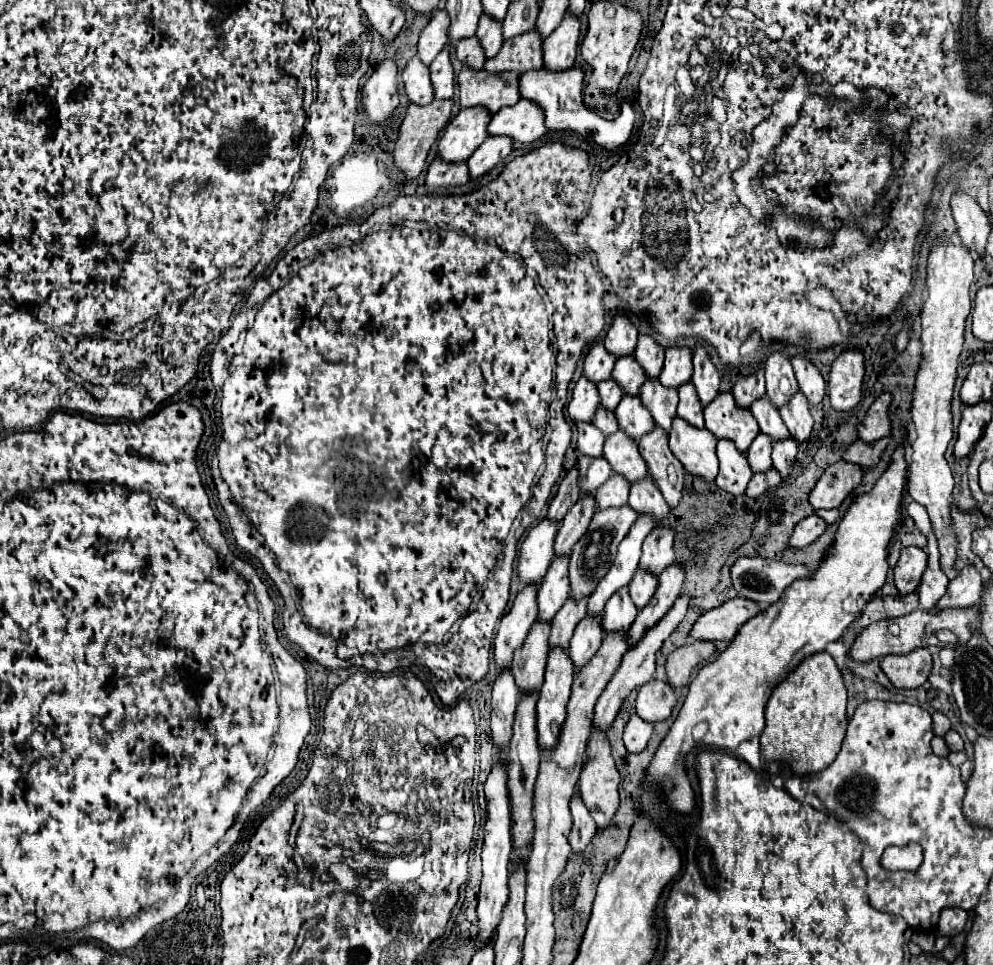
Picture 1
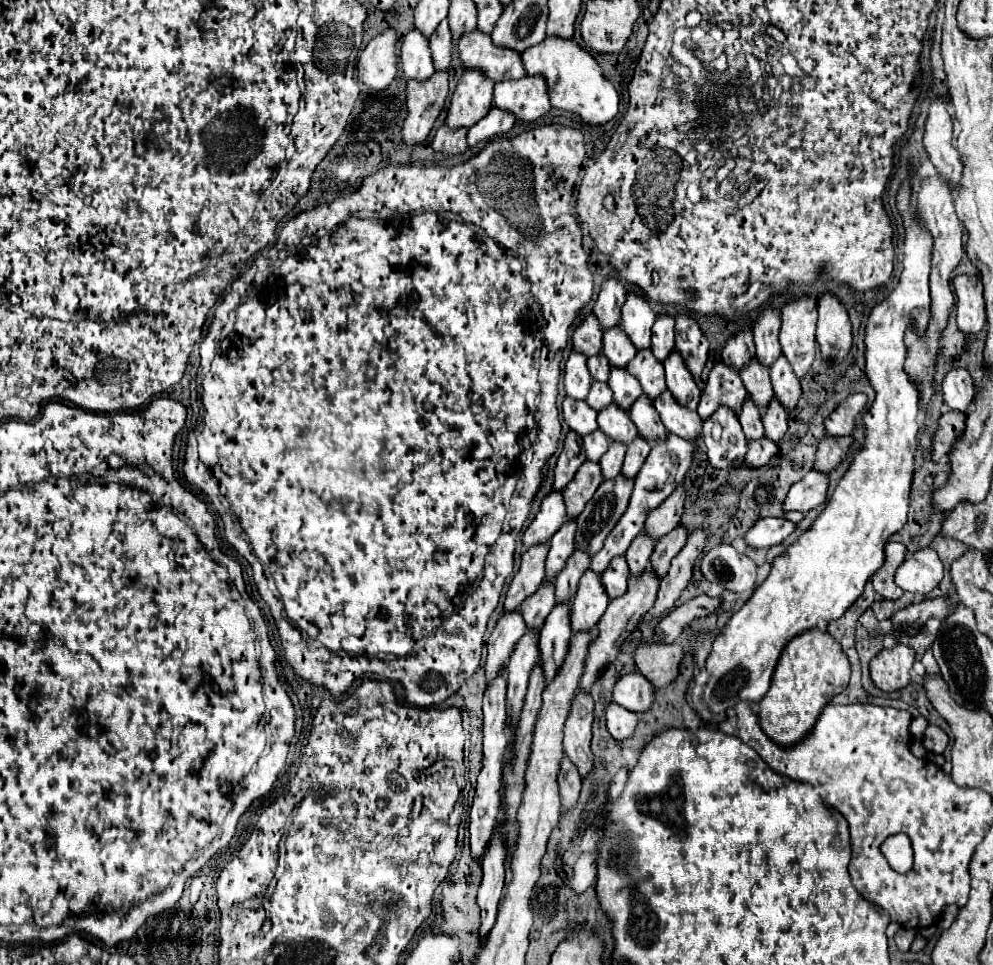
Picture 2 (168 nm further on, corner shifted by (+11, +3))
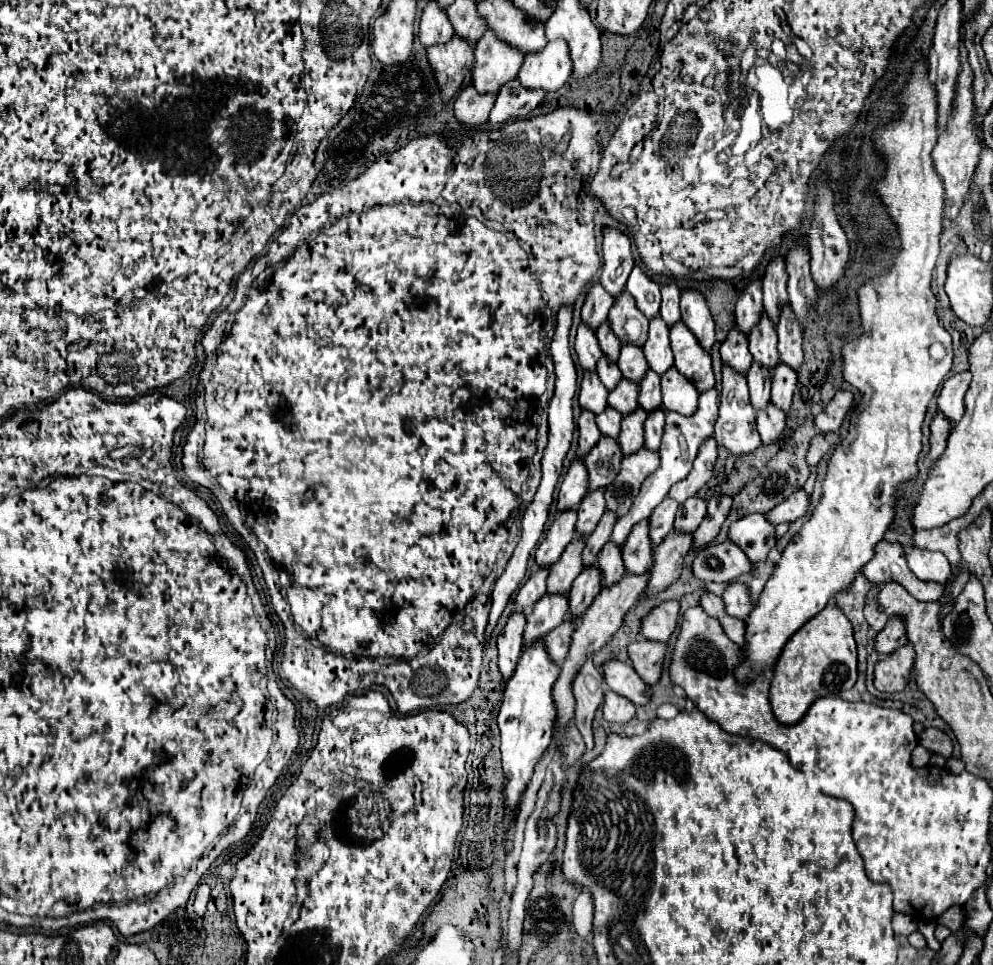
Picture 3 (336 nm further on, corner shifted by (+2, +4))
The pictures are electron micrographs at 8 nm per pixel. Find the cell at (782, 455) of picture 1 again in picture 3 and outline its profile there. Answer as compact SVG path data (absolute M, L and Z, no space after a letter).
M779 362L775 366L775 370L771 370L771 374L773 374L771 402L775 402L775 406L779 406L783 412L789 412L793 390L797 384L797 374L791 366L787 366L783 362Z

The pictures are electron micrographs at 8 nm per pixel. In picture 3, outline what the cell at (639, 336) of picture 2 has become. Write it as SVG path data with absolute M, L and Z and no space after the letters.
M635 266L629 274L627 280L627 292L635 298L639 310L647 316L653 318L659 312L661 306L661 294L659 294L659 284L651 280L639 266Z

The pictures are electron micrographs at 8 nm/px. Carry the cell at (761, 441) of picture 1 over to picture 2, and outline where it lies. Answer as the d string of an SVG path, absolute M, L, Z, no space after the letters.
M746 399L746 401L744 401L742 411L740 411L738 419L740 419L740 425L742 425L742 429L744 429L746 441L758 441L758 439L762 439L762 437L764 437L760 411L754 407L754 403L750 403L750 399Z

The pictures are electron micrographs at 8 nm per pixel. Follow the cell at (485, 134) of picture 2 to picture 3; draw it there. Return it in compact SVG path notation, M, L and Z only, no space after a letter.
M519 78L509 80L507 84L501 86L495 106L489 114L489 122L491 124L501 124L501 122L509 122L515 120L519 116L527 116L531 114L545 98L545 90L543 88L527 88L519 82Z

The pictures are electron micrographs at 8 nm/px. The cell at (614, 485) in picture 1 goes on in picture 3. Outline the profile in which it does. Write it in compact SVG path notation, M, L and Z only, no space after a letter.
M637 406L635 412L627 414L621 422L621 434L619 434L619 444L621 444L621 450L623 454L633 454L635 450L639 450L643 444L645 444L645 438L643 438L643 422L647 418L647 412Z

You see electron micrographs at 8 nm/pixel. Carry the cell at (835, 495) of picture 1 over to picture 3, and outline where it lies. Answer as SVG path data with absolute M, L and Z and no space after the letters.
M797 490L787 500L783 500L779 506L765 512L765 518L773 526L777 526L781 522L795 522L797 518L803 518L803 514L807 512L807 506L809 506L809 496L803 490Z

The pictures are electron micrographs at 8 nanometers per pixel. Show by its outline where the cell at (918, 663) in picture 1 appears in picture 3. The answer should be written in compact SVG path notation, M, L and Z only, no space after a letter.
M901 646L899 650L875 664L873 686L879 692L901 692L911 676L913 662L915 650L911 650L911 646Z

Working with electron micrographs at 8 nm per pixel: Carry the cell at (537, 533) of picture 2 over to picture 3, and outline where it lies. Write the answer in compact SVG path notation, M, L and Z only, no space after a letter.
M573 458L563 478L563 484L559 488L559 510L565 510L567 506L577 506L587 494L587 482L589 482L589 476L587 476L585 460Z

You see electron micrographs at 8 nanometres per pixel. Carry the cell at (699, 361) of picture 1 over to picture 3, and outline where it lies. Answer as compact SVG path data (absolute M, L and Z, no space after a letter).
M683 290L681 292L681 320L689 330L697 336L705 350L711 350L715 344L715 324L705 302L705 296L699 290Z

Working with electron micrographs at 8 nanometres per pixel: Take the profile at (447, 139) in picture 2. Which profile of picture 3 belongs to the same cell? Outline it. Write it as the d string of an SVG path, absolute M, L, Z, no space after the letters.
M469 82L455 98L453 102L453 108L455 108L455 118L459 122L467 122L469 126L477 126L477 124L483 124L493 108L493 102L495 102L497 94L495 92L477 92L473 82Z

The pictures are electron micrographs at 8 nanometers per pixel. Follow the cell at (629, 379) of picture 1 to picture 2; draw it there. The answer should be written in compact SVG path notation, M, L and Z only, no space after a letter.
M616 327L614 331L604 333L602 355L608 357L610 367L624 369L634 359L636 351L634 351L634 345L630 345L630 339L626 339L626 335L622 335L622 329Z

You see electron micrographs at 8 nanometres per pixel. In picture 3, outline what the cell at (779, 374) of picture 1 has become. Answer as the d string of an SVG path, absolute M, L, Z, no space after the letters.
M777 256L771 260L765 268L763 276L763 304L773 322L779 320L779 310L783 304L789 302L787 296L787 270L785 270L785 258Z

